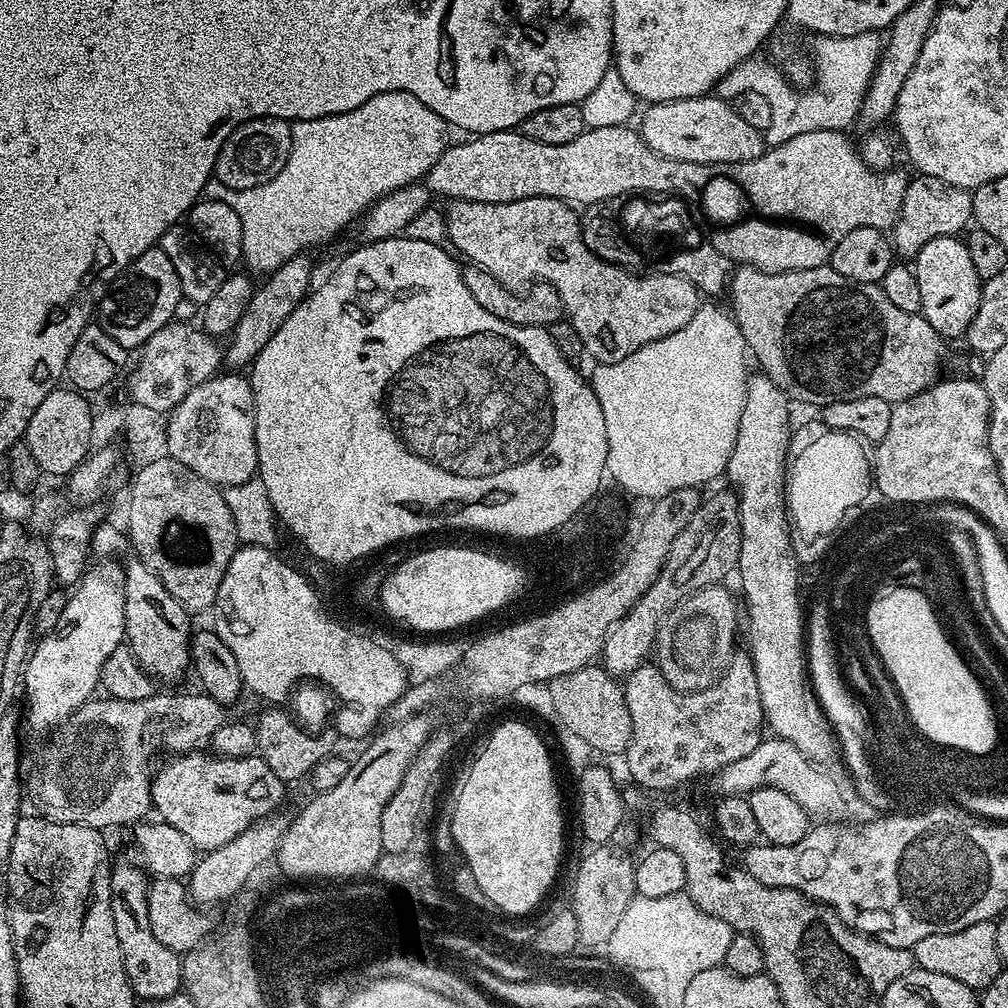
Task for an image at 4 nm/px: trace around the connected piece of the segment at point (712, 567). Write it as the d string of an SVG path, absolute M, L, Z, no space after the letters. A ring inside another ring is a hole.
M735 491L716 492L712 497L705 499L700 508L686 522L686 530L674 538L674 546L670 546L670 554L662 566L662 570L648 590L625 616L613 626L605 638L602 651L602 667L617 678L626 678L634 669L640 667L649 659L648 651L652 648L652 643L656 640L656 631L659 630L659 620L675 606L676 603L687 601L693 592L700 592L708 588L711 584L720 584L728 575L737 571L740 562L740 547L742 546L742 522L740 521L740 500Z

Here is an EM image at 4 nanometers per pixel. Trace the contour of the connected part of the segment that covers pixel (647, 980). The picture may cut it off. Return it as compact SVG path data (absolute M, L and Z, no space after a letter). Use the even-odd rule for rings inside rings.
M686 894L666 898L637 896L626 906L626 914L622 914L614 934L610 934L606 956L638 972L641 983L649 989L649 996L658 994L665 1002L679 1002L694 974L723 965L733 935L730 925L703 912ZM650 964L656 964L656 968L651 970Z

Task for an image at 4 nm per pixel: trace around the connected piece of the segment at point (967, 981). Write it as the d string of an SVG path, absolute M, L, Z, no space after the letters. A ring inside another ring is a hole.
M983 920L974 922L974 926L966 926L966 930L954 930L950 934L930 934L930 938L922 938L922 942L918 942L910 950L915 967L932 970L934 974L944 974L946 978L956 978L973 990L988 988L1002 970L994 939L995 929L993 921Z

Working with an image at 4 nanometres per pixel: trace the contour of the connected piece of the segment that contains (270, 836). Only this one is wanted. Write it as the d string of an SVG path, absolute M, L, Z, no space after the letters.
M273 814L257 820L249 828L242 830L242 834L226 842L226 846L218 846L218 850L203 853L186 877L186 892L191 903L208 906L204 904L214 904L234 895L267 860L269 863L279 850L284 832L290 823L287 815L280 815Z

